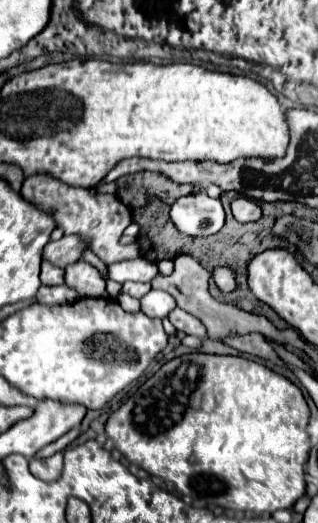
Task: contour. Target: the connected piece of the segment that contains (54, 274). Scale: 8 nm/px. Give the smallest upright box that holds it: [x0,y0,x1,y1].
[40,261,64,285]

